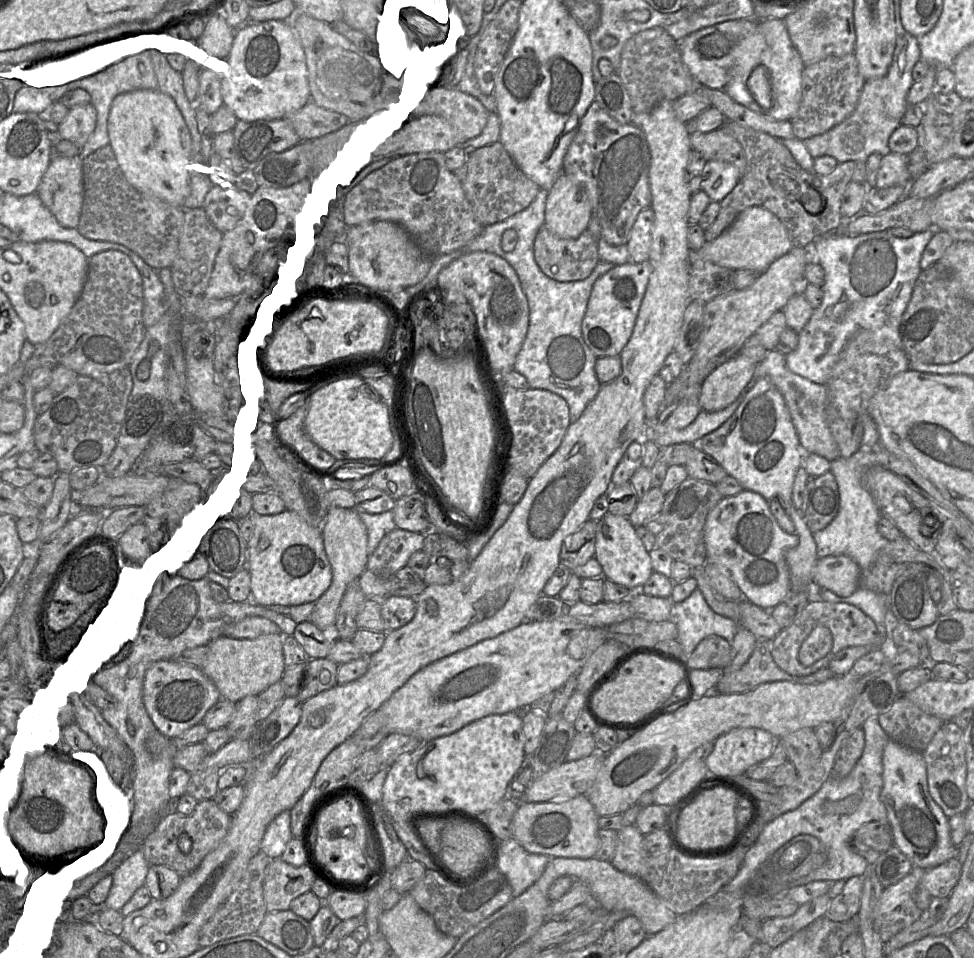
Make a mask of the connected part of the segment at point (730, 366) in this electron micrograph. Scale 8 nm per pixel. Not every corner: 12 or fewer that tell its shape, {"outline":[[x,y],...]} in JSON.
{"outline":[[737,354],[704,380],[698,403],[715,412],[733,403],[757,364]]}

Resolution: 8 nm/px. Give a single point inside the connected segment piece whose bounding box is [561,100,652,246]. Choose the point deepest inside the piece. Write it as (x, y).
(611, 161)

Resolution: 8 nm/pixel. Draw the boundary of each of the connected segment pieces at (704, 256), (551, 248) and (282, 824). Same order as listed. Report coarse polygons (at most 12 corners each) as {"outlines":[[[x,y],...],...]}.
{"outlines":[[[744,209],[690,262],[761,274],[793,248],[767,209]],[[542,226],[534,240],[540,270],[558,282],[587,278],[600,261],[585,230],[563,239]],[[290,810],[266,828],[260,852],[280,858],[292,837]]]}

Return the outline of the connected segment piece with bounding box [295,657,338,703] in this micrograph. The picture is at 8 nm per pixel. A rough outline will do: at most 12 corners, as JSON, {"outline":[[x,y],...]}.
{"outline":[[307,659],[295,697],[304,702],[337,685],[338,664]]}

